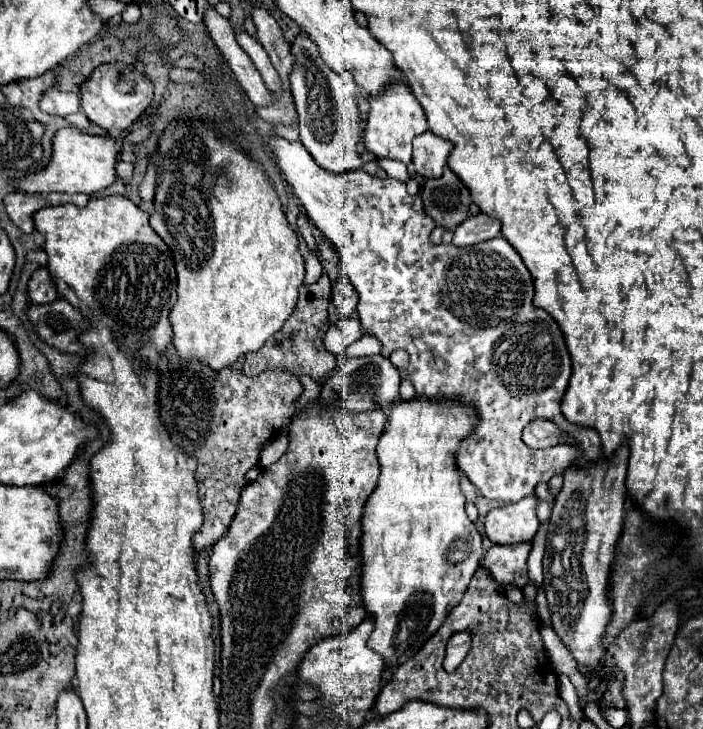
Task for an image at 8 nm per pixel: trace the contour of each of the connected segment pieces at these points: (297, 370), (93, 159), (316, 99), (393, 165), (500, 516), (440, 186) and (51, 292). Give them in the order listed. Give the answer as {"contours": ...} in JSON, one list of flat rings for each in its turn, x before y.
{"contours":[[[322,274,318,278,318,282,312,286,300,286,298,306,296,306,294,314,290,316,290,320,284,324,282,332,278,332,276,336,266,340,266,344,258,352,252,352,252,354,248,352,246,358,242,360,242,372,246,376,256,376,266,368,288,368,290,372,294,372,294,376,306,374,306,376,312,376,314,380,318,380,322,374,332,372,336,366,336,358,334,358,334,354,330,354,322,348,322,338,328,328,330,296,332,296,332,284,326,274]],[[62,128,54,136,54,154,42,172,30,174,18,180,20,192,66,192,66,194,88,194,94,196,96,192,108,188,116,180,116,162,120,156,120,142,110,136,90,136,80,132,78,128]],[[298,34,298,38,292,42,292,54,296,58,296,66,290,74,290,84,304,148,328,172,348,172,360,168,364,164,358,154,362,126,356,104,358,86,354,84,354,78,348,72,328,68,322,62,316,44,310,42,306,34]],[[378,158,376,162,380,164,380,168,384,168,384,170,388,172,388,176,390,176,390,178,396,178,396,180,408,180,408,178,410,178,406,164,402,164,400,160,392,160,392,158]],[[526,496,518,504,490,510,486,516,486,536,494,544,532,542,540,522,536,520,536,496]],[[448,166,440,178,424,182,420,196,424,200,426,214,432,216,436,226,442,226,444,230,454,230,470,216,470,192]],[[48,268,36,270,36,274,32,276,32,280,28,284,28,294,34,304,48,304,48,302,54,302,60,298,54,288,54,282,50,280]]]}

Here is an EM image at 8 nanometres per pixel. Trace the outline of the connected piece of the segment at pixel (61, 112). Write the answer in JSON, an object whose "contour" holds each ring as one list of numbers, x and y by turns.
{"contour":[[50,88,40,100,40,108,54,116,68,116,78,112,80,96,76,92,58,92,56,88]]}

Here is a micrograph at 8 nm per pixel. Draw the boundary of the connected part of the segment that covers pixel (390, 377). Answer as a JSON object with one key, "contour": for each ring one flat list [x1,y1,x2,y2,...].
{"contour":[[382,354,364,356,364,358,348,358,346,364,326,380,326,384,322,386,320,398,326,404,342,406,350,412,386,410,398,398,398,384,400,384,400,374,392,366,390,358,384,358]]}

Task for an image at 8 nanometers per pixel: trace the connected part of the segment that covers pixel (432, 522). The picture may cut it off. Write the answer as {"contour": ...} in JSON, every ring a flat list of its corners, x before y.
{"contour":[[412,396,390,410,378,440,376,454,382,474,378,488,366,502,362,518,362,600,368,616,374,618,374,632,370,634,368,648,382,654,388,668,414,656,414,652,422,648,424,640,442,626,442,620,446,620,450,610,462,600,478,564,484,558,482,536,464,510,466,498,460,490,460,470,456,466,460,442,472,434,476,422,478,410,462,404,462,400]]}

